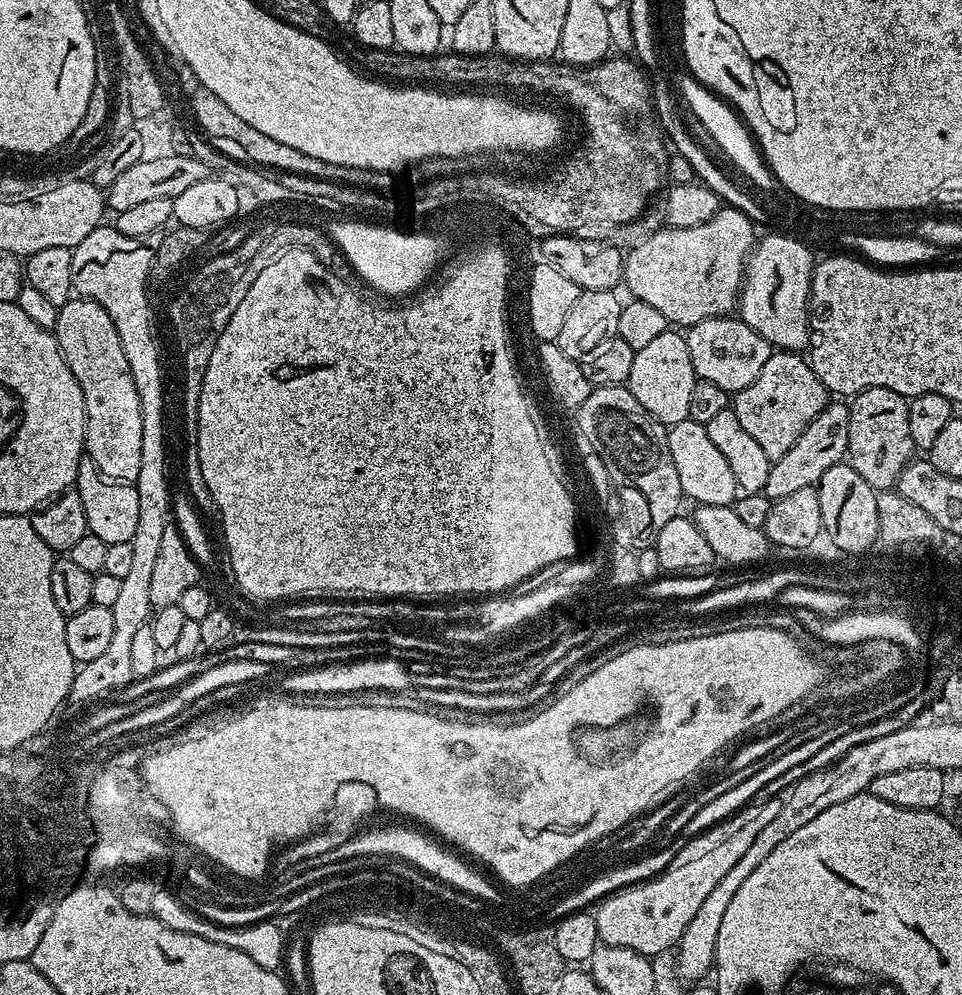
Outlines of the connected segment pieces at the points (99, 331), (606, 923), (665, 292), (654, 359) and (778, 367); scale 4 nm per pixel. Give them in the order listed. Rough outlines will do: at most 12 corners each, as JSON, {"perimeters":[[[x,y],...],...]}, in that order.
{"perimeters":[[[73,298],[54,335],[82,386],[84,451],[142,470],[142,406],[110,314]],[[781,801],[747,804],[595,905],[600,943],[675,949]],[[722,206],[624,256],[623,287],[687,326],[737,307],[753,221]],[[683,335],[634,354],[626,386],[659,424],[688,419],[696,379]],[[776,350],[730,407],[782,458],[830,393],[800,352]]]}

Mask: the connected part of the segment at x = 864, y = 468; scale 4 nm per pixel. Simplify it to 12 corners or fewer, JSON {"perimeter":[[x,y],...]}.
{"perimeter":[[907,397],[849,403],[847,461],[889,491],[916,454]]}

